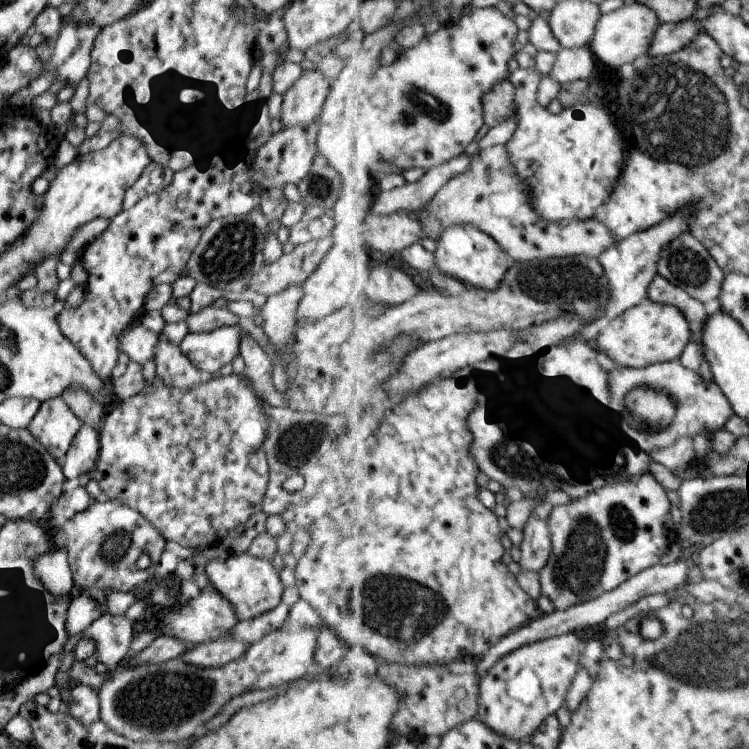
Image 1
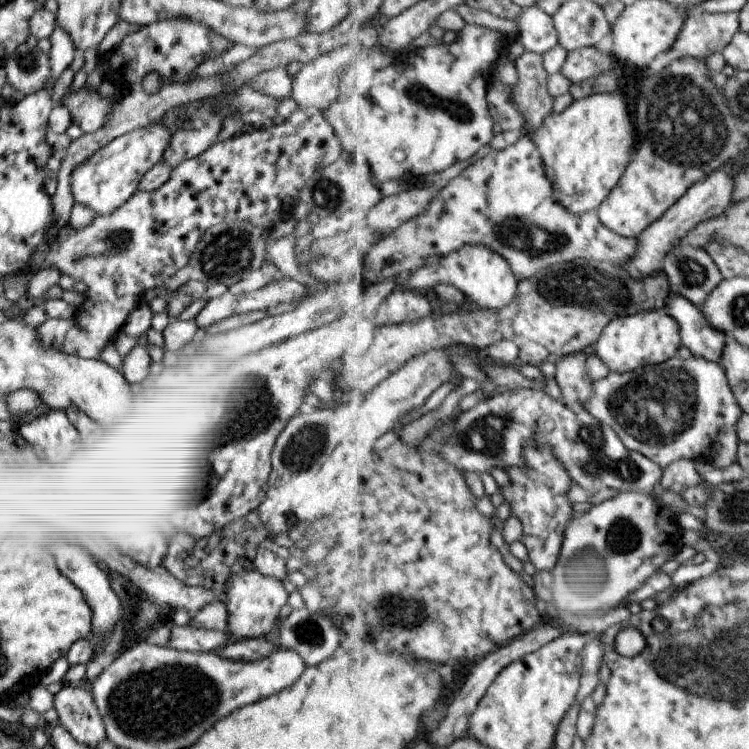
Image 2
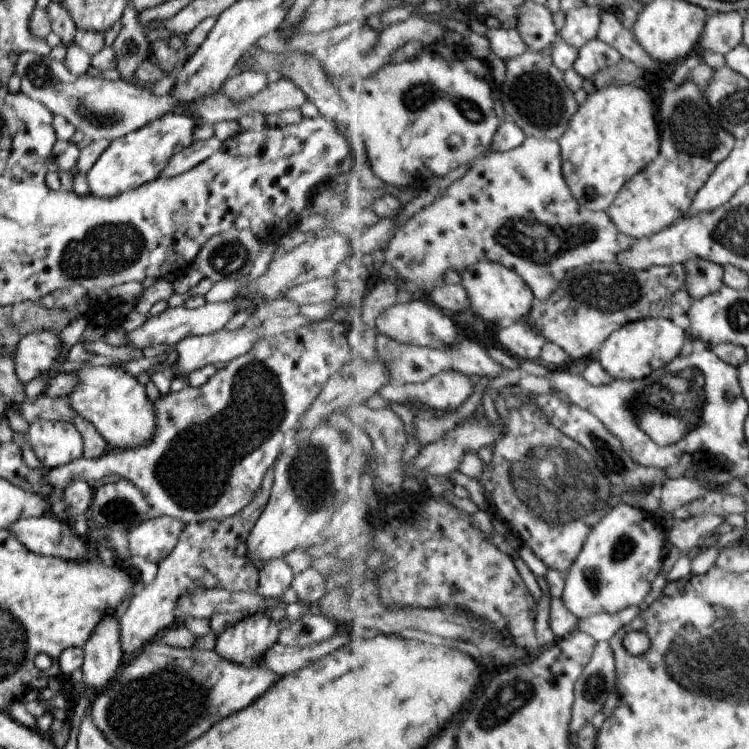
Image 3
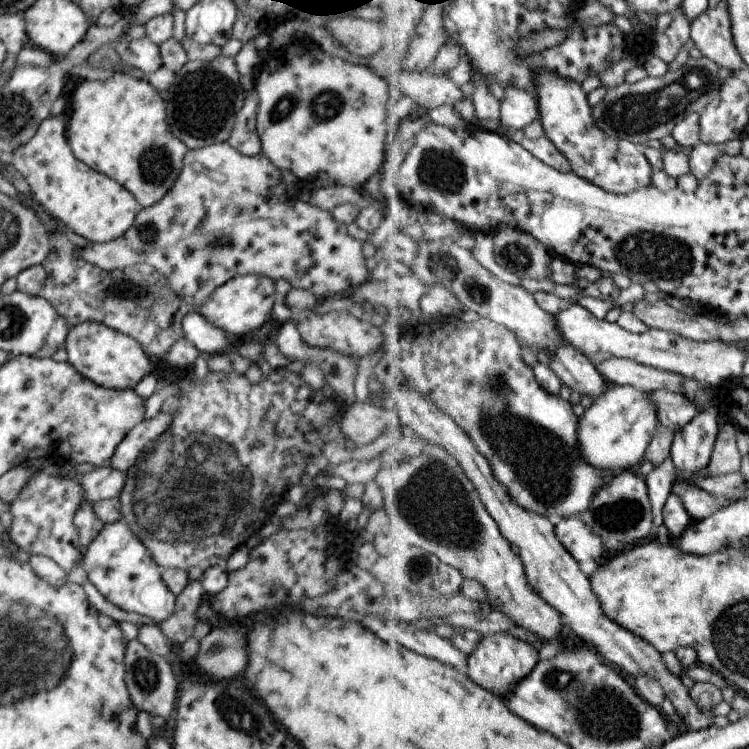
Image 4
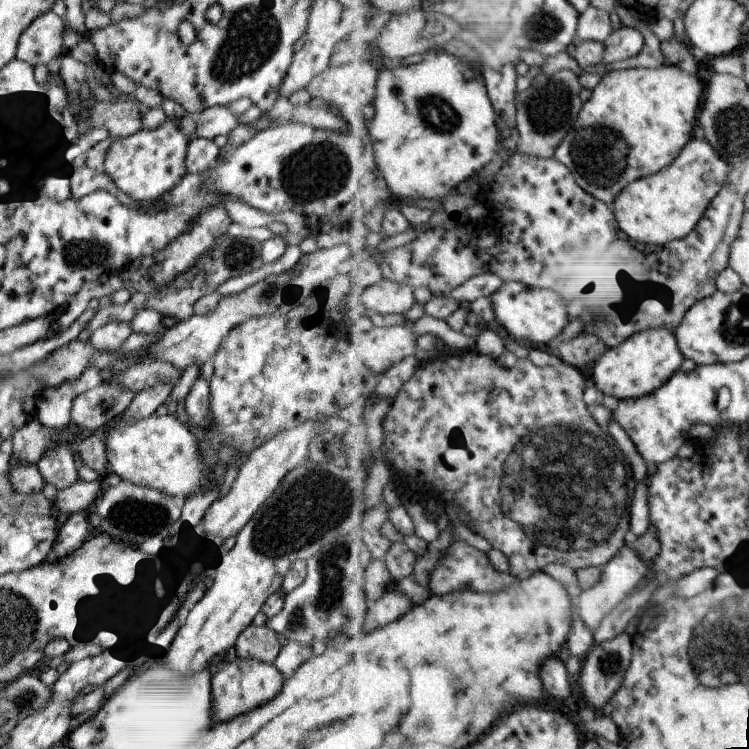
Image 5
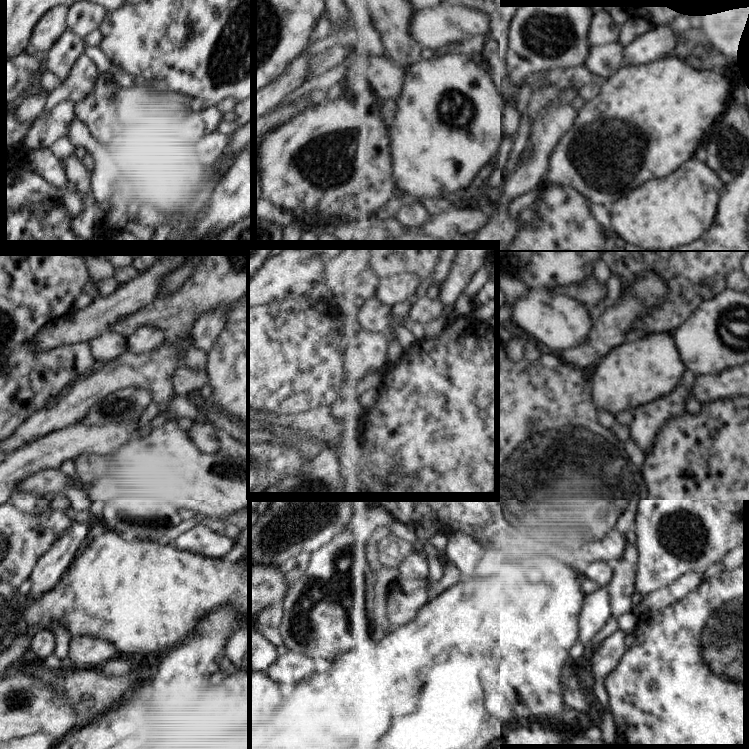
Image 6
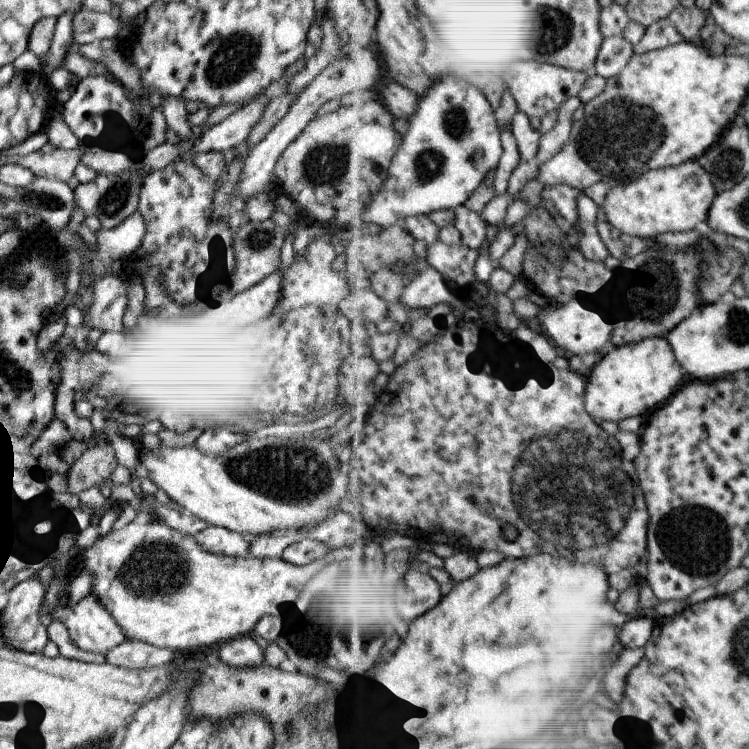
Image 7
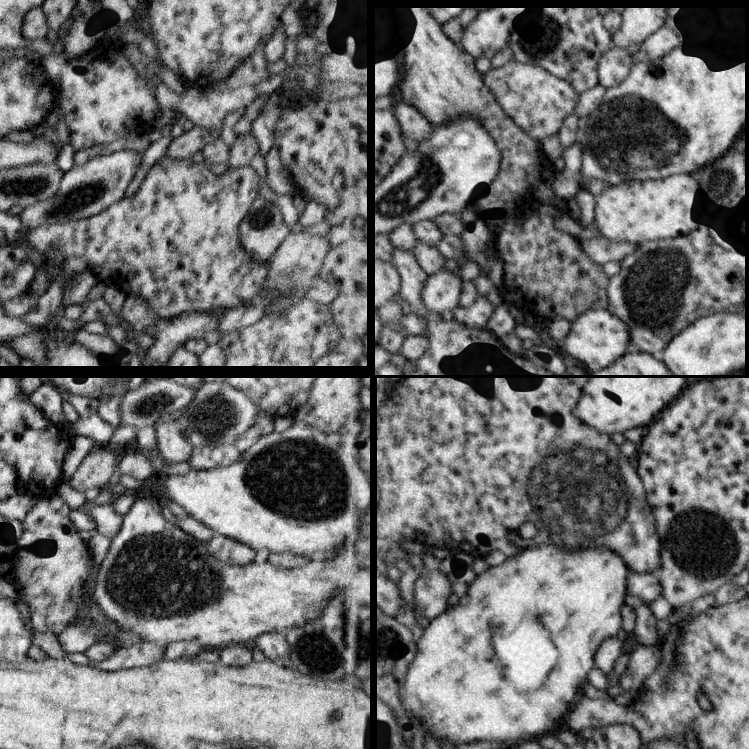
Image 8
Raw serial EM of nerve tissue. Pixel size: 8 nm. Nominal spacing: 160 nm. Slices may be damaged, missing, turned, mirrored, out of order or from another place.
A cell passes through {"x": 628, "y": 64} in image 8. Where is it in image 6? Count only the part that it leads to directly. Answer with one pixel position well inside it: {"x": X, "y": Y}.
{"x": 604, "y": 60}

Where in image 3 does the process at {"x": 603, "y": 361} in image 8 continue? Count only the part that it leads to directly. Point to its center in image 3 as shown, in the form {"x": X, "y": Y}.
{"x": 498, "y": 295}

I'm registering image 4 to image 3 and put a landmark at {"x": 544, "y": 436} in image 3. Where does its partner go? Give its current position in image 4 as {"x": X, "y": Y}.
{"x": 204, "y": 436}

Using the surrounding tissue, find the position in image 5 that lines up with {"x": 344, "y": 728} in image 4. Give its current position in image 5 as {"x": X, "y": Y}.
{"x": 404, "y": 728}

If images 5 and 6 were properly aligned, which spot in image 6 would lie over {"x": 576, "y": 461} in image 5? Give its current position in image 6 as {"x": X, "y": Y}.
{"x": 577, "y": 462}

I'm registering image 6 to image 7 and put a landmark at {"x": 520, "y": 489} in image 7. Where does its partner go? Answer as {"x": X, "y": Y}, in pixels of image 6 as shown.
{"x": 521, "y": 490}

